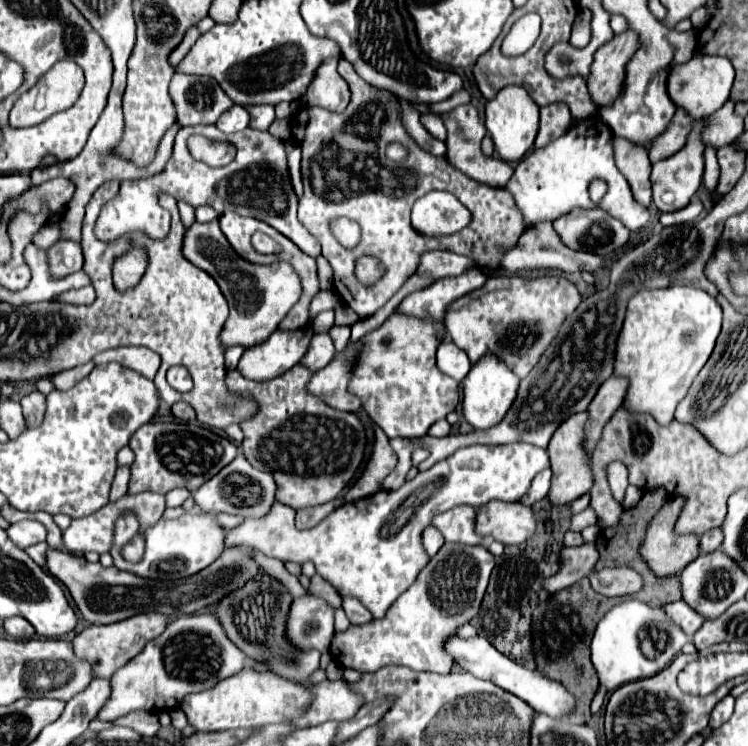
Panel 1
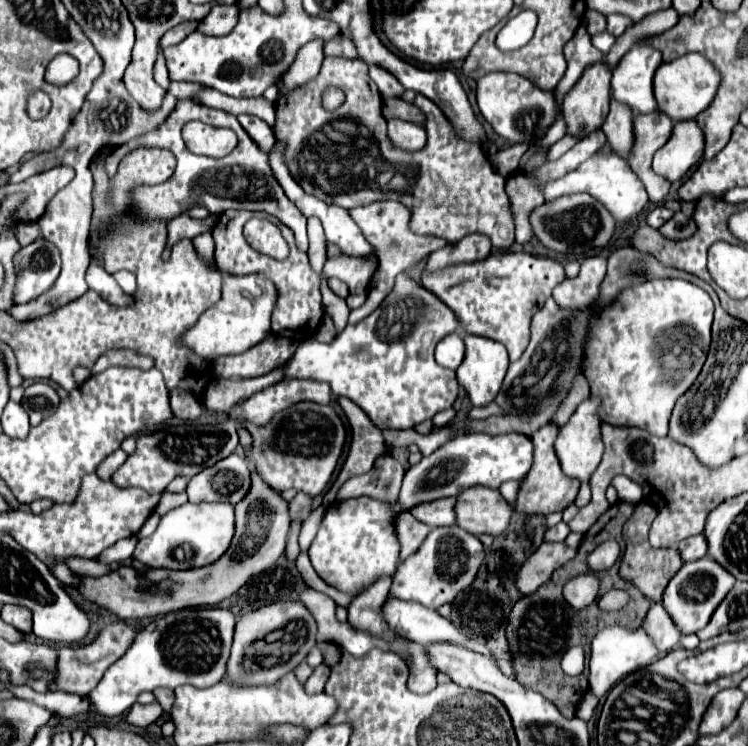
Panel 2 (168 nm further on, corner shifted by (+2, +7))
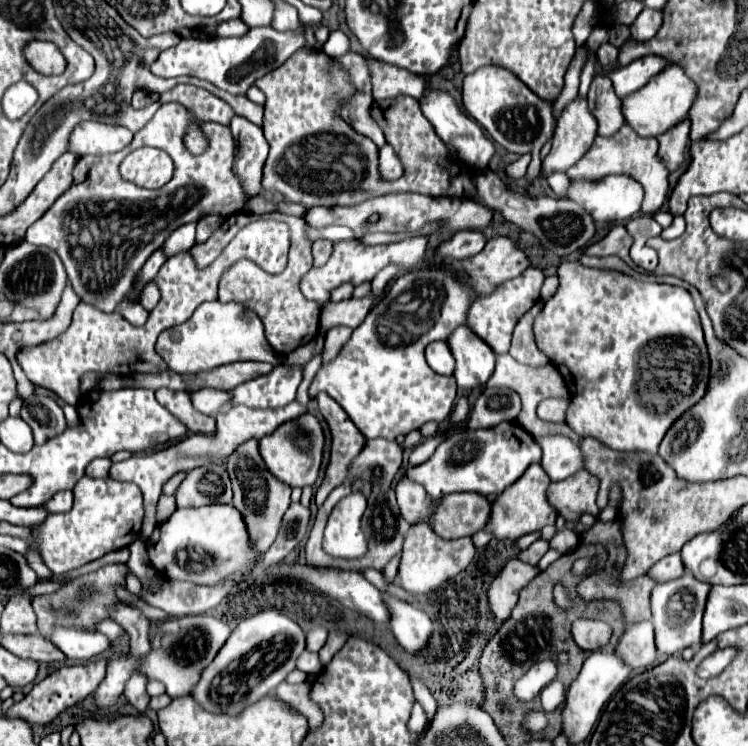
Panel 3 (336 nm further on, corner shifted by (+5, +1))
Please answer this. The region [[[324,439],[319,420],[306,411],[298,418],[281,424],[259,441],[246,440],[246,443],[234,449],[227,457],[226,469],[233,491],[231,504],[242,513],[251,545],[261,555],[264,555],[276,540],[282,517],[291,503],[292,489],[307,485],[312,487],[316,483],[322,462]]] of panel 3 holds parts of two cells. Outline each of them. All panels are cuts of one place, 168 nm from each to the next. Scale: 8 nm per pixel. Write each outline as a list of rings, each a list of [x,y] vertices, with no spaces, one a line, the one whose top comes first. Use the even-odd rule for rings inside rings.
[[[306,411],[298,418],[293,418],[285,424],[281,424],[270,435],[263,436],[259,440],[259,451],[263,463],[266,463],[267,471],[270,471],[271,475],[276,476],[278,480],[292,488],[303,488],[307,485],[312,487],[319,475],[322,450],[325,445],[324,439],[322,425],[319,420]]]
[[[258,439],[246,440],[246,443],[241,444],[241,447],[230,453],[225,462],[233,491],[231,504],[242,513],[252,547],[264,555],[276,540],[282,517],[291,503],[290,493],[293,488],[267,471],[266,463],[263,463],[260,455]]]

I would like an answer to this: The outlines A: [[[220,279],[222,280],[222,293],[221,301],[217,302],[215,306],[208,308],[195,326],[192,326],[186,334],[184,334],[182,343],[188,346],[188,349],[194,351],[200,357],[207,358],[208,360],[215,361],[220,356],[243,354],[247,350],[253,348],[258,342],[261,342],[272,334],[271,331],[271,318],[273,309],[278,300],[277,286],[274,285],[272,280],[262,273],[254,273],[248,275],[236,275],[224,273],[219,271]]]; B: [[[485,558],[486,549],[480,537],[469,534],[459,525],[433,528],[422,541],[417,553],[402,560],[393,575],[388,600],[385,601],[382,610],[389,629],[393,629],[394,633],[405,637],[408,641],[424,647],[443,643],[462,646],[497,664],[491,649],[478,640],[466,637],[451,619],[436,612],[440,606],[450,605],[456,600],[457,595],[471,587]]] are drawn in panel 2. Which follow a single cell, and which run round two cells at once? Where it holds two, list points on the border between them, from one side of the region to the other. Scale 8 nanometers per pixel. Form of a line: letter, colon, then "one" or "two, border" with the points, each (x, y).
A: one
B: two, border (388, 599), (397, 598), (417, 601), (435, 610)

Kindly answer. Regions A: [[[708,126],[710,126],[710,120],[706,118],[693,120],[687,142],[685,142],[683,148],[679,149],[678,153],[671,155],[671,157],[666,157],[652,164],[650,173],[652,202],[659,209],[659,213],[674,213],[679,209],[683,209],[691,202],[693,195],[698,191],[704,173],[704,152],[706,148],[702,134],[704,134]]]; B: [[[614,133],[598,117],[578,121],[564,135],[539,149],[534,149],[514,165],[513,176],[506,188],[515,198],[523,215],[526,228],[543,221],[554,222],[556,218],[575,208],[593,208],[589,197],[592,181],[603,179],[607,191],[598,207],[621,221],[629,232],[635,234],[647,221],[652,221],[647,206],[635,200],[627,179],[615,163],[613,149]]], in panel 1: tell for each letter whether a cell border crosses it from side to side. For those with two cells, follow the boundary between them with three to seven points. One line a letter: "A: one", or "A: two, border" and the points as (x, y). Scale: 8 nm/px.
A: one
B: one

